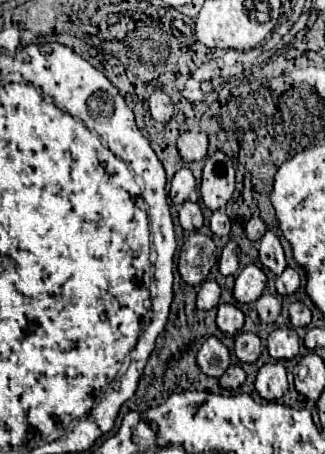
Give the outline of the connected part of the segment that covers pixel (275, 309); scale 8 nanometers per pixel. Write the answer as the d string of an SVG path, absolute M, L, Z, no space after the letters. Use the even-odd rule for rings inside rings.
M265 292L261 298L257 298L253 302L253 306L259 312L259 318L263 322L267 322L267 324L275 322L277 316L279 316L279 312L281 312L281 302L273 294L269 294L269 292Z

